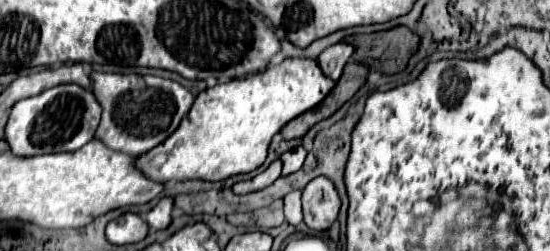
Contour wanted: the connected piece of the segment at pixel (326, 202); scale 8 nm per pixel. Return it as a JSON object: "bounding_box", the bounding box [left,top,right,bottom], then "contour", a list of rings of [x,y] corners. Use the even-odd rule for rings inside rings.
{"bounding_box":[302,177,340,231],"contour":[[[326,177],[312,179],[302,191],[304,223],[312,231],[326,231],[338,217],[340,197]]]}

